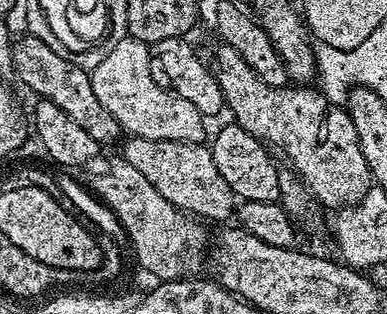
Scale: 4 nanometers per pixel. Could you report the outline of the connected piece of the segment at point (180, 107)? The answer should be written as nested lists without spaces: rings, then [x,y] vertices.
[[[129,35],[123,36],[116,47],[112,47],[112,51],[108,51],[104,59],[100,59],[97,67],[89,70],[89,75],[92,91],[96,91],[96,99],[100,99],[100,104],[109,111],[112,119],[116,119],[123,134],[140,139],[183,141],[193,145],[207,140],[207,122],[202,113],[196,111],[196,107],[192,107],[188,99],[160,83],[152,64],[151,46],[143,41]]]

